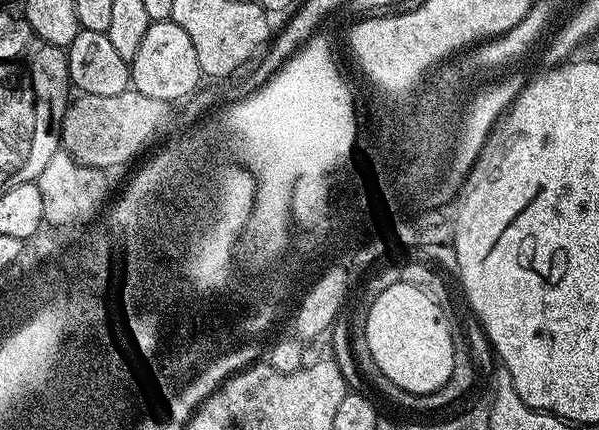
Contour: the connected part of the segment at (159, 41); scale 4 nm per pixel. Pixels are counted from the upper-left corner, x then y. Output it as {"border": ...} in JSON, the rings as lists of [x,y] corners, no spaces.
{"border":[[[171,19],[157,20],[145,30],[145,38],[137,46],[137,54],[129,61],[131,65],[131,88],[153,98],[170,102],[183,102],[200,87],[201,73],[197,62],[197,50],[193,50],[193,41],[189,34],[181,30]]]}

